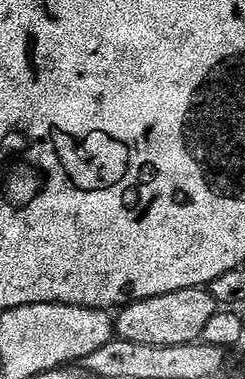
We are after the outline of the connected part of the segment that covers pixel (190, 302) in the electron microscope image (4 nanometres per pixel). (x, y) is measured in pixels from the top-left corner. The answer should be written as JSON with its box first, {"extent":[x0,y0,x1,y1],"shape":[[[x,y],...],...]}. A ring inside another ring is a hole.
{"extent":[115,287,219,346],"shape":[[[208,287],[175,290],[171,294],[159,294],[155,298],[143,298],[133,304],[124,305],[115,316],[115,332],[118,337],[127,342],[139,342],[143,346],[183,346],[196,344],[200,341],[203,329],[211,319],[211,314],[219,310],[219,305],[210,294]]]}

